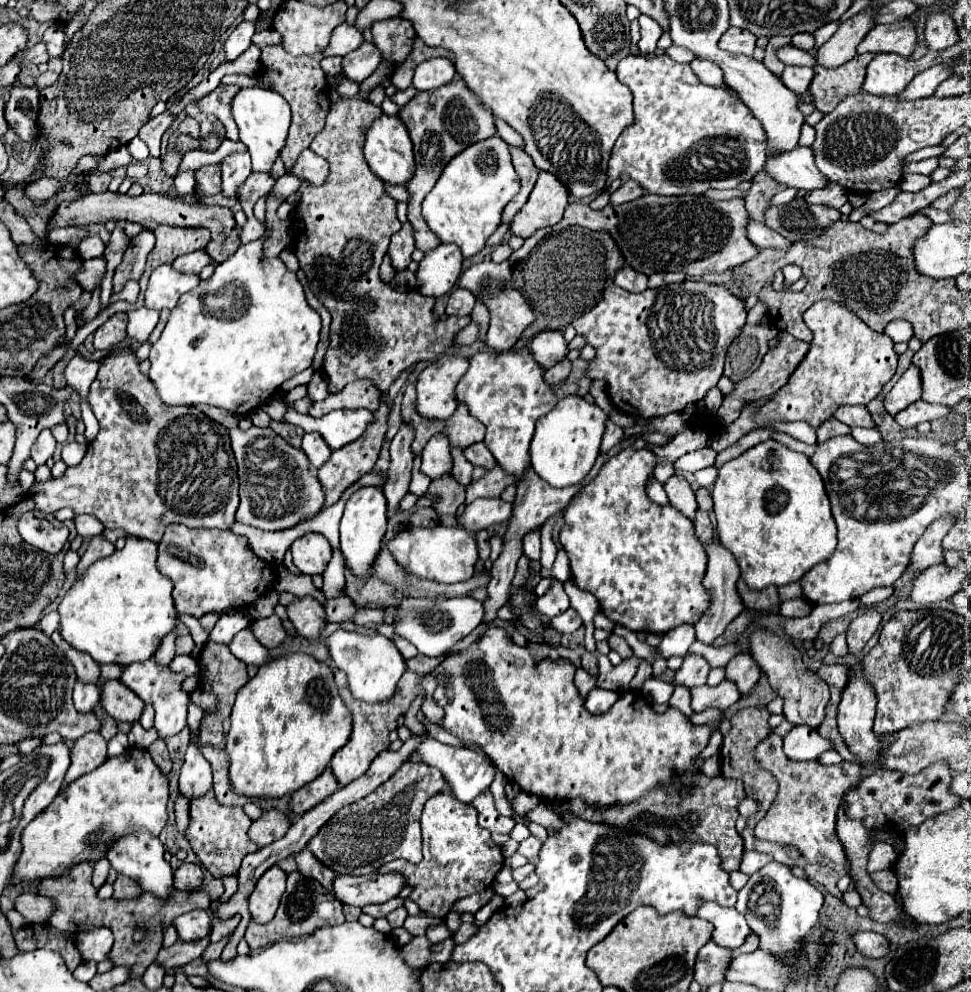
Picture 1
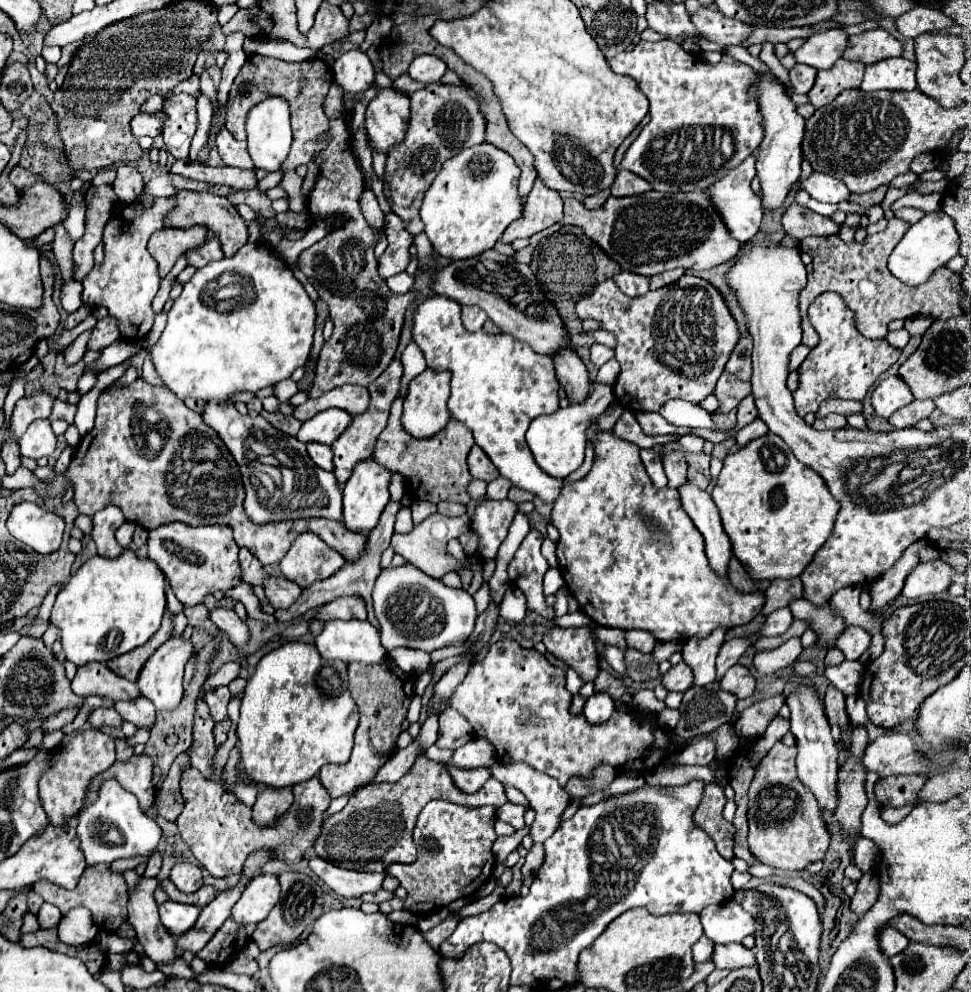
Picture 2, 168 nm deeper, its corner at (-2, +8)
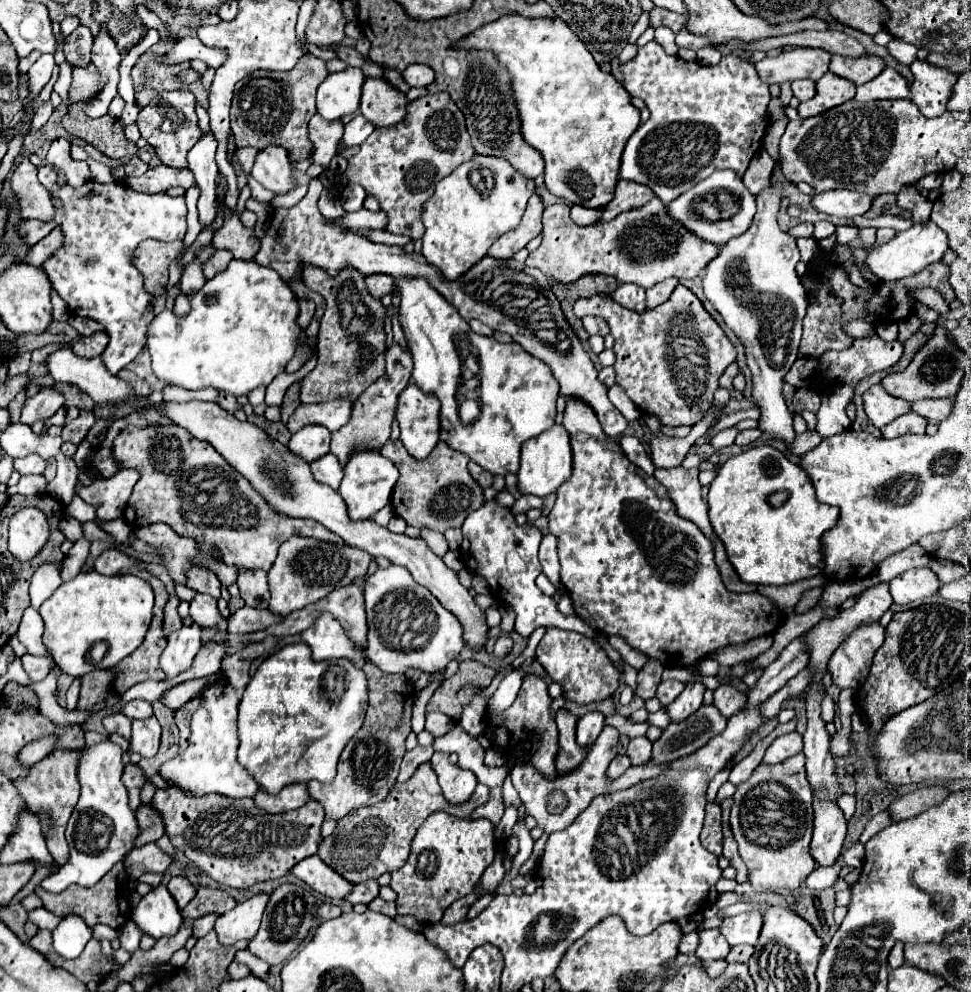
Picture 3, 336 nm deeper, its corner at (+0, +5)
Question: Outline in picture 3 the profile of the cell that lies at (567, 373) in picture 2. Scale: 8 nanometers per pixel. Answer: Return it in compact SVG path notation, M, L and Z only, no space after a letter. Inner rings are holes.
M566 397L566 409L564 409L564 427L570 429L570 443L574 451L574 471L570 481L562 485L556 493L556 503L548 515L550 519L550 533L558 539L558 557L560 557L560 577L562 585L570 593L570 599L574 603L574 611L578 617L582 617L592 629L596 629L602 635L622 635L634 649L646 653L652 659L662 661L664 667L688 667L696 661L700 661L704 655L712 653L714 649L720 649L728 643L746 643L752 637L774 633L784 619L784 613L778 611L770 599L766 599L760 593L730 593L718 573L718 567L714 565L714 547L712 543L700 533L700 529L688 521L678 517L674 503L670 501L666 489L654 481L654 477L648 477L638 469L638 465L632 465L632 461L622 453L622 447L618 445L618 439L606 437L602 427L598 425L598 419L594 417L592 409L584 401L574 401L574 397Z

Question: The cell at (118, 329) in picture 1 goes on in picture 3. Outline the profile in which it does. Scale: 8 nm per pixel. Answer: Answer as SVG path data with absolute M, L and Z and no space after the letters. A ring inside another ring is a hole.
M96 331L88 337L82 337L72 349L76 355L90 359L90 357L98 357L106 349L106 345L108 345L108 335L104 331Z

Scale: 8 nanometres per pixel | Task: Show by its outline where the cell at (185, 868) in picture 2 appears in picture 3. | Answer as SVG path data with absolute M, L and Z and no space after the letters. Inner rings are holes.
M172 877L168 883L168 891L172 893L172 897L176 899L178 907L184 909L184 905L194 897L196 887L186 879L186 877Z

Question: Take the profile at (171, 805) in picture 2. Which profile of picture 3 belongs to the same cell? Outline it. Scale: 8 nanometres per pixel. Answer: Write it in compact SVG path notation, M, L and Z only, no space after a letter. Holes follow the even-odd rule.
M150 803L142 805L136 811L136 819L138 819L138 825L140 825L140 835L138 835L138 841L136 841L138 847L146 845L150 841L156 841L156 839L160 839L166 833L162 815Z

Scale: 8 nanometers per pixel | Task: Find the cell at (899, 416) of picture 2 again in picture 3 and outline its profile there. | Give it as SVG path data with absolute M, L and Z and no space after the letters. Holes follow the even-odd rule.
M904 413L900 417L896 417L892 423L884 425L882 429L882 437L884 439L894 439L906 433L924 433L926 431L926 419L918 417L918 413Z

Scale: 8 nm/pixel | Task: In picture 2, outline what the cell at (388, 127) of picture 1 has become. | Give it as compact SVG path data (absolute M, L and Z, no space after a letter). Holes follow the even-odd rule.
M380 88L366 108L366 134L380 152L404 140L410 118L410 98L394 88Z

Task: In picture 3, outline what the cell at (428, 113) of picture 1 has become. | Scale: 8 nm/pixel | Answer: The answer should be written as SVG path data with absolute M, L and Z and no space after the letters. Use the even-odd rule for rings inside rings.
M428 93L408 103L408 113L400 125L388 127L382 133L374 131L360 147L360 151L348 161L346 177L350 183L360 183L370 195L380 201L382 211L388 215L386 231L394 235L408 235L412 239L420 239L424 235L424 225L420 221L420 211L424 201L434 193L434 185L450 175L458 165L474 157L474 147L466 129L466 119L460 113L458 105L452 101L448 93Z

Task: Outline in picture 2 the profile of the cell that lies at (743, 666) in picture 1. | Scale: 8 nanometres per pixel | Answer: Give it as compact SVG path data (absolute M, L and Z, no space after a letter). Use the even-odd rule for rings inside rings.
M740 664L732 666L724 674L724 678L720 680L720 688L726 690L726 692L730 692L730 694L734 694L738 700L744 700L744 698L752 696L754 686L756 686L754 676L744 666L740 666Z

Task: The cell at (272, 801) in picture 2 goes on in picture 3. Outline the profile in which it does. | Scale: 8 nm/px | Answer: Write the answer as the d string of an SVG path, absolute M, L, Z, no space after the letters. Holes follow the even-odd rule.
M302 783L288 785L276 795L258 791L254 797L254 803L268 813L286 813L290 809L302 807L306 801L308 801L308 791L306 791L306 785L302 785Z

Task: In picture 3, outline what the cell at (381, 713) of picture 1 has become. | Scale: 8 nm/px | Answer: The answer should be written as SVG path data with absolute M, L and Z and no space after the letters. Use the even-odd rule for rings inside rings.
M364 661L362 671L368 677L368 709L364 725L342 751L336 779L330 785L322 785L318 781L308 783L310 797L320 801L326 809L326 817L336 821L348 815L352 809L382 801L390 793L396 783L400 761L406 753L404 739L410 733L410 719L406 717L406 699L410 689L406 677L382 673L382 669L378 669L372 661Z

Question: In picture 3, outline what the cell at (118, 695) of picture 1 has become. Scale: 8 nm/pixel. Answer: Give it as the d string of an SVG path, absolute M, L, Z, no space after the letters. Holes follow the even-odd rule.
M148 717L146 721L132 721L132 743L130 751L136 751L144 757L154 757L160 745L160 725L156 717Z

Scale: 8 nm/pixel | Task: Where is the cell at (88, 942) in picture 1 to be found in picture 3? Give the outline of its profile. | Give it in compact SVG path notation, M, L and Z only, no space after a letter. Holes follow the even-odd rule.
M126 921L126 925L120 929L120 947L128 953L134 953L140 949L140 929L136 927L134 921Z

